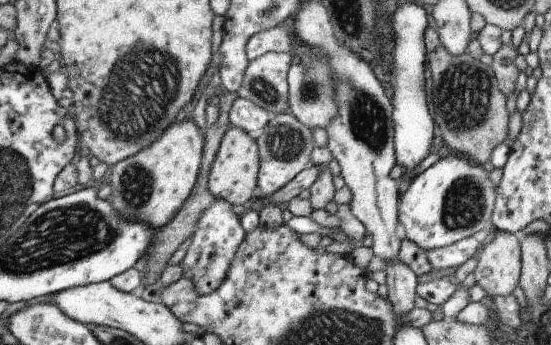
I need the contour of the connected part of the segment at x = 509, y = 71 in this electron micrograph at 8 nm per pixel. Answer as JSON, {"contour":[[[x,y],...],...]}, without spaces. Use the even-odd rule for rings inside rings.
{"contour":[[[509,40],[492,55],[492,62],[489,65],[496,79],[498,90],[505,96],[512,94],[515,90],[516,76],[519,72],[514,65],[516,55],[516,48]]]}

